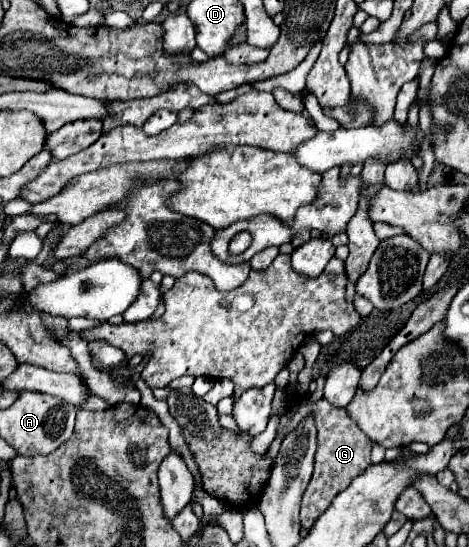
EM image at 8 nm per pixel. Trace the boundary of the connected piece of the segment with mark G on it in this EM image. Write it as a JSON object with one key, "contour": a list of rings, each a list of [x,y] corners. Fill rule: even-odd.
{"contour":[[[319,399],[317,403],[309,403],[303,407],[289,403],[287,411],[281,419],[281,425],[279,425],[279,433],[281,431],[289,433],[291,429],[295,429],[301,423],[301,419],[311,411],[317,421],[319,441],[317,441],[317,455],[315,455],[315,471],[313,471],[313,477],[303,494],[303,503],[301,503],[301,527],[303,529],[309,529],[315,523],[315,519],[331,505],[335,495],[339,491],[343,491],[357,475],[361,475],[371,465],[371,459],[369,459],[371,441],[355,425],[355,421],[349,417],[347,409],[335,409],[325,399]]]}

